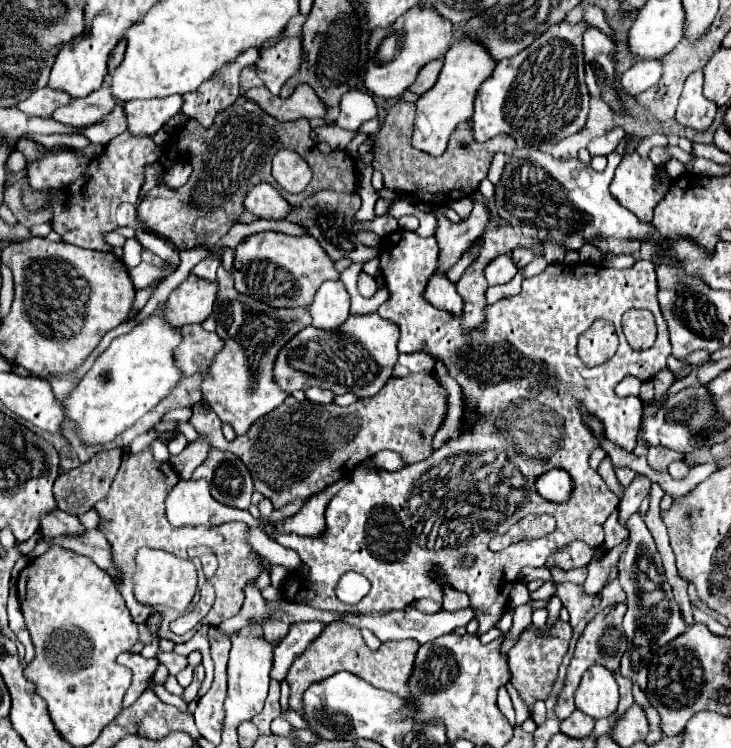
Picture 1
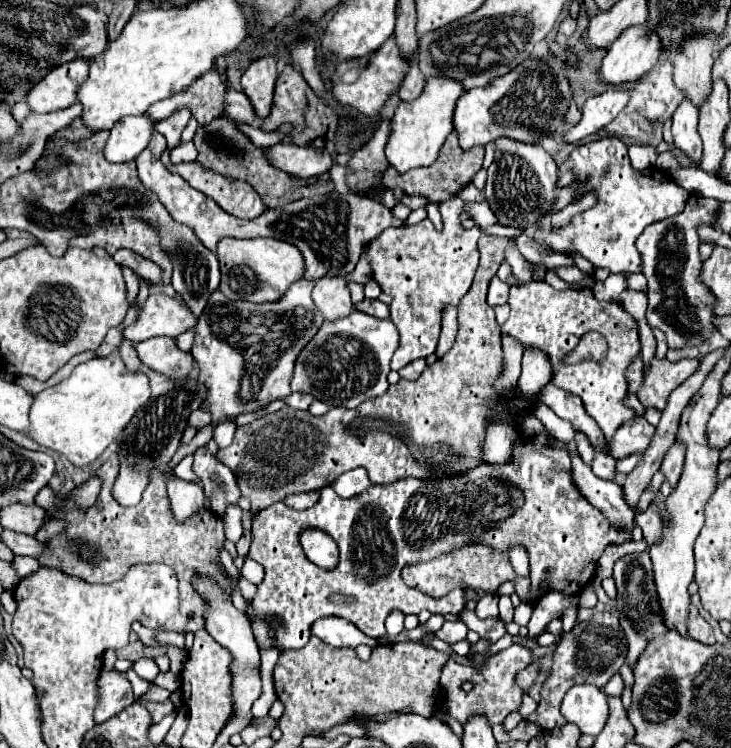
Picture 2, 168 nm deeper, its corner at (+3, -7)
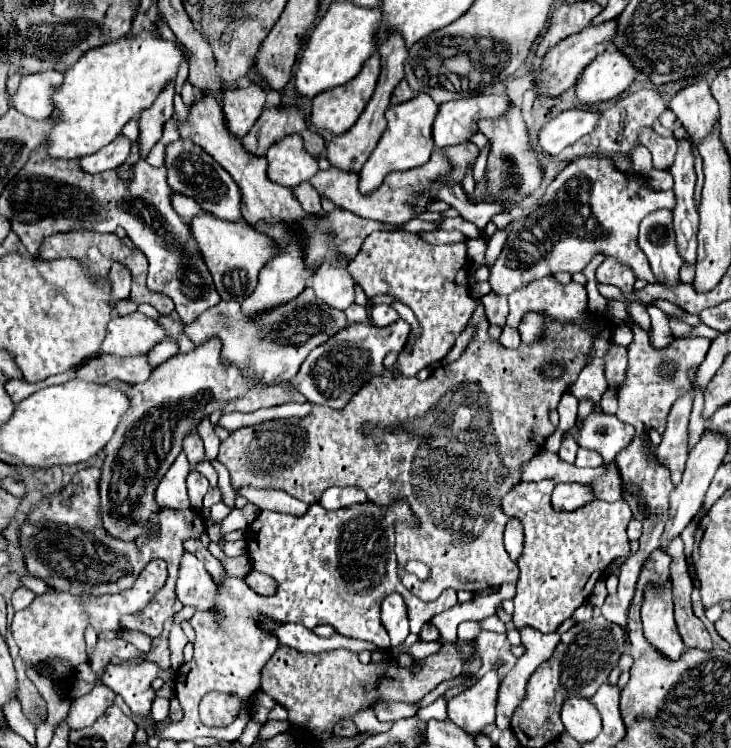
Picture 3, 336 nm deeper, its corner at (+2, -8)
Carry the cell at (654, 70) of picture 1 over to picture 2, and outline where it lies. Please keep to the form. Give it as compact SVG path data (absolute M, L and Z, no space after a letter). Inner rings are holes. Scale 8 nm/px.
M611 87L605 93L587 99L583 105L581 121L571 131L567 131L563 139L573 143L573 141L581 141L591 133L597 133L607 123L611 123L611 119L615 119L619 111L623 111L627 99L631 99L631 91L621 87Z

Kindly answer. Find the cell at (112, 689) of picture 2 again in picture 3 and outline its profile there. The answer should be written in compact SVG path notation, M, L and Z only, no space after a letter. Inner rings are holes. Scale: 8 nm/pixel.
M104 684L94 686L94 690L90 694L86 694L86 696L72 702L70 712L64 718L64 722L72 730L80 730L84 726L94 724L96 718L102 716L106 712L106 708L114 704L114 696L116 694L108 686L104 686Z

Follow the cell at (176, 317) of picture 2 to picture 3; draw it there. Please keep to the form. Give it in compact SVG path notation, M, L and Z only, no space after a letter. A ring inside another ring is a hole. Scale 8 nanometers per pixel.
M134 312L130 316L114 316L108 322L108 332L100 346L100 352L116 356L138 356L146 354L164 338L164 326L152 322L140 312Z

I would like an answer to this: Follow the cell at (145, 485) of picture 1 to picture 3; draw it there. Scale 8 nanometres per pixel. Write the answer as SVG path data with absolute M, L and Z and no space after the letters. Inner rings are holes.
M86 468L86 470L76 472L66 488L62 488L56 494L50 494L46 498L42 498L26 514L26 522L18 528L20 530L20 542L18 544L20 544L20 550L22 550L26 570L28 570L30 576L42 578L54 590L72 592L72 594L88 594L88 596L104 596L104 594L116 594L116 592L128 590L136 582L136 578L140 576L140 572L146 568L146 564L150 560L162 558L168 564L166 588L160 590L142 612L122 617L120 621L121 627L127 630L136 630L144 632L144 634L158 634L158 632L162 632L162 624L168 618L172 618L176 612L182 610L182 604L178 602L178 598L174 594L178 564L180 564L180 558L184 554L182 542L188 540L188 538L198 538L200 536L200 532L204 530L204 516L198 514L196 510L160 510L156 516L152 516L152 524L158 526L158 532L152 538L144 538L144 540L138 538L134 542L122 542L122 540L110 536L102 528L100 500L98 500L98 476L100 476L98 468Z

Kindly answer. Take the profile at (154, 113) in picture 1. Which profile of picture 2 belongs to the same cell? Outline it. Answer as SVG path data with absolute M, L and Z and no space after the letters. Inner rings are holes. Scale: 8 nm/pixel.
M147 113L121 119L111 129L111 137L105 145L105 157L113 163L135 159L135 155L139 155L139 151L147 147L153 133L155 121Z

